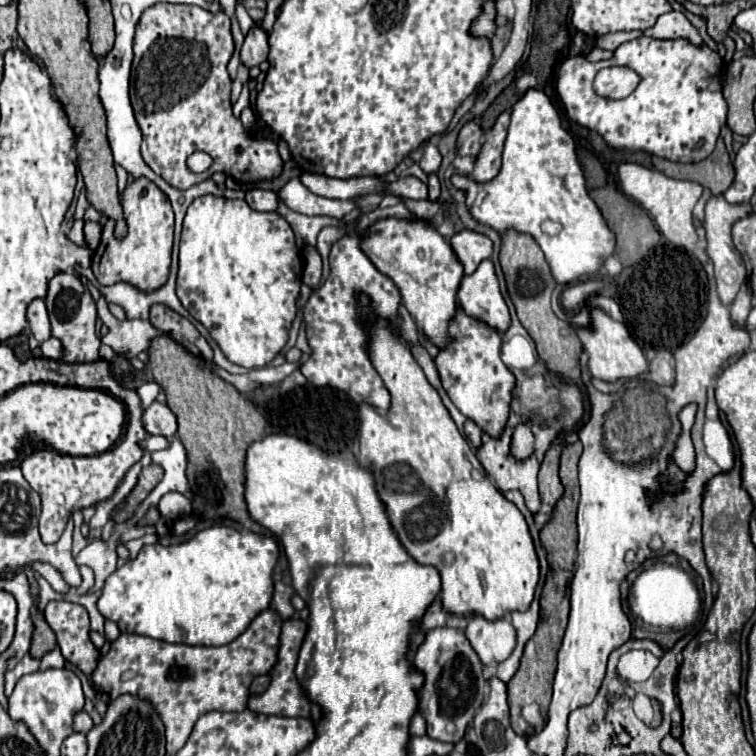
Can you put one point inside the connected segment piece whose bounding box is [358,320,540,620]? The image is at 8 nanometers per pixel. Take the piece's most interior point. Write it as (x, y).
(447, 514)

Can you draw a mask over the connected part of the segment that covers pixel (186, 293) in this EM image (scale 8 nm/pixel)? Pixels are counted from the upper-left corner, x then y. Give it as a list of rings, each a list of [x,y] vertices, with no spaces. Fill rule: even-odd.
[[[202,196],[196,198],[184,218],[184,228],[182,228],[182,238],[180,238],[180,270],[178,270],[178,298],[182,302],[182,306],[210,332],[210,336],[218,342],[218,346],[222,348],[224,356],[240,366],[246,368],[262,368],[268,362],[272,362],[272,358],[286,346],[288,342],[288,330],[292,326],[292,320],[296,318],[296,300],[300,296],[300,286],[302,286],[302,272],[304,272],[304,258],[296,246],[296,236],[292,226],[288,224],[286,218],[282,218],[278,212],[256,212],[252,210],[246,200],[240,198],[224,198],[224,196]]]

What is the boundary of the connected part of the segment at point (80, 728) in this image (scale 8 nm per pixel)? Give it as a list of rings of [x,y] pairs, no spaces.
[[[78,712],[74,716],[74,732],[82,732],[86,734],[92,728],[92,718],[86,712]]]

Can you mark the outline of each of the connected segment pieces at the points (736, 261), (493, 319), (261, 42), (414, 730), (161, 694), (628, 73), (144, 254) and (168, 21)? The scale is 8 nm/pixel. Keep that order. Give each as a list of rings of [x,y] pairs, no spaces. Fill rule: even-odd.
[[[712,196],[706,204],[706,218],[704,218],[704,228],[706,228],[706,242],[708,242],[708,256],[712,258],[714,262],[714,272],[716,272],[716,282],[718,282],[718,294],[720,294],[720,300],[724,304],[730,304],[740,286],[746,282],[748,274],[746,274],[746,266],[744,266],[744,258],[742,254],[734,248],[732,244],[732,236],[730,236],[730,230],[732,230],[732,224],[738,220],[738,218],[744,218],[746,214],[750,214],[752,208],[750,206],[730,206],[722,196]]]
[[[482,260],[476,272],[462,278],[458,302],[466,314],[494,326],[500,334],[510,326],[508,306],[500,294],[492,260]]]
[[[256,22],[256,26],[250,28],[250,32],[246,34],[246,40],[244,40],[242,50],[240,50],[240,60],[248,68],[258,66],[260,62],[264,62],[268,58],[268,52],[270,52],[268,34],[262,28],[262,22]]]
[[[418,712],[410,720],[410,734],[412,736],[424,736],[426,734],[426,722],[424,722],[424,718]]]
[[[272,608],[260,612],[252,624],[246,628],[244,634],[240,634],[236,640],[224,646],[188,646],[188,644],[170,644],[162,642],[150,636],[140,634],[120,634],[108,654],[100,660],[98,668],[92,674],[92,682],[110,694],[112,700],[116,700],[122,694],[136,696],[140,700],[150,700],[154,712],[160,716],[160,720],[166,726],[166,754],[176,754],[188,740],[194,722],[212,710],[220,712],[242,712],[248,708],[250,698],[250,684],[256,676],[268,674],[272,666],[278,662],[278,650],[280,650],[280,628],[282,618]]]
[[[612,68],[612,70],[618,70],[616,72],[618,78],[612,78],[608,74],[608,78],[612,80],[612,86],[608,86],[606,82],[600,82],[600,86],[598,86],[598,82],[596,82],[594,90],[604,98],[626,98],[626,96],[630,96],[642,78],[630,68]]]
[[[148,178],[130,182],[122,196],[124,218],[128,222],[128,234],[124,240],[114,238],[114,220],[108,220],[102,228],[102,240],[92,256],[92,270],[100,284],[110,286],[116,282],[128,282],[140,292],[154,292],[168,282],[174,238],[174,212],[166,194]]]
[[[154,4],[154,6],[150,6],[150,8],[142,14],[142,18],[140,18],[138,26],[136,26],[136,36],[134,36],[134,60],[132,60],[132,72],[130,72],[130,102],[132,102],[132,108],[134,108],[136,122],[138,122],[140,130],[142,130],[142,136],[144,136],[144,140],[142,140],[142,158],[144,158],[144,162],[146,162],[158,176],[162,176],[162,178],[164,178],[170,186],[174,186],[174,188],[186,190],[186,188],[190,188],[190,186],[194,186],[194,184],[198,184],[198,182],[202,182],[202,180],[206,180],[206,178],[212,178],[212,174],[216,174],[216,172],[224,172],[226,176],[232,176],[236,182],[248,182],[248,184],[258,182],[258,180],[274,180],[274,178],[278,178],[278,176],[282,174],[282,158],[280,158],[280,154],[278,154],[276,142],[274,142],[274,140],[268,140],[268,138],[252,138],[252,136],[244,130],[242,122],[232,114],[232,104],[230,104],[230,86],[232,86],[232,80],[230,80],[228,70],[226,70],[226,66],[228,66],[232,54],[234,54],[234,40],[232,40],[232,30],[230,30],[230,18],[228,18],[224,12],[212,14],[210,10],[204,10],[204,8],[200,8],[200,6],[184,6],[184,4],[182,4],[182,6],[178,6],[178,4]],[[194,150],[202,150],[202,152],[206,152],[206,154],[210,154],[210,156],[214,158],[212,166],[210,166],[206,172],[202,172],[202,174],[192,174],[192,172],[186,168],[186,158],[188,158]]]

